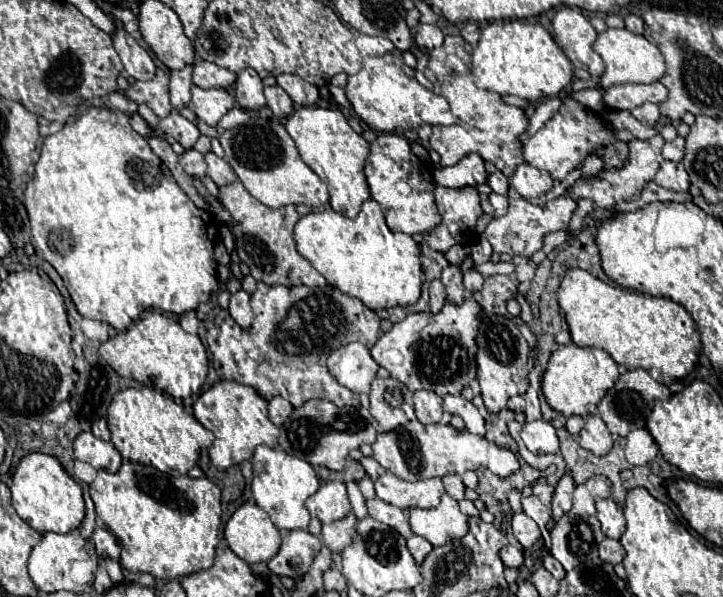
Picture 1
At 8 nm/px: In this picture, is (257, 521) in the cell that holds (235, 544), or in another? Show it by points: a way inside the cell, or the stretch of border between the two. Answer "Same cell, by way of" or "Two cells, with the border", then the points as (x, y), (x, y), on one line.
Same cell, by way of (252, 537)

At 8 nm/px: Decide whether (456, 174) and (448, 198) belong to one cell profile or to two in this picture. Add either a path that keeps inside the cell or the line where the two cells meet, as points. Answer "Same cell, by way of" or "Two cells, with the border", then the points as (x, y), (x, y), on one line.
Two cells, with the border (436, 184), (442, 185), (443, 187), (450, 187), (453, 189), (462, 189), (463, 187), (468, 186), (476, 187)

